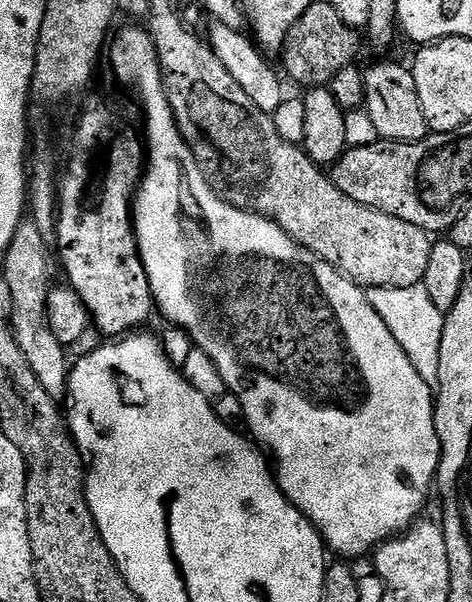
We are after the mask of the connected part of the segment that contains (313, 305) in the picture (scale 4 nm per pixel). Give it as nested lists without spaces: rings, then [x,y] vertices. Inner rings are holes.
[[[146,28],[123,29],[119,38],[113,41],[110,42],[109,53],[111,49],[111,65],[115,68],[115,77],[121,84],[135,88],[135,93],[143,104],[143,113],[147,116],[145,172],[135,190],[133,220],[141,263],[149,275],[149,287],[158,312],[163,312],[174,328],[187,332],[194,348],[205,351],[205,355],[213,359],[217,371],[221,371],[221,379],[225,379],[227,392],[241,399],[243,421],[251,428],[250,436],[272,458],[275,456],[283,464],[283,474],[280,472],[277,477],[283,492],[290,495],[293,504],[319,530],[324,546],[343,559],[363,557],[367,552],[368,556],[388,538],[395,537],[400,531],[416,523],[420,516],[418,513],[427,501],[426,493],[430,489],[432,492],[436,484],[439,472],[439,440],[435,426],[435,397],[432,386],[425,379],[421,379],[421,375],[417,375],[417,367],[409,363],[409,355],[401,351],[401,343],[393,339],[393,331],[389,331],[389,327],[385,327],[385,319],[381,319],[381,315],[373,311],[373,307],[367,302],[366,292],[360,286],[343,276],[335,266],[321,259],[313,250],[297,244],[275,221],[256,213],[248,213],[246,209],[233,207],[228,201],[222,201],[211,189],[207,176],[199,170],[193,151],[185,143],[177,127],[163,86],[163,72],[159,66],[155,44]]]

